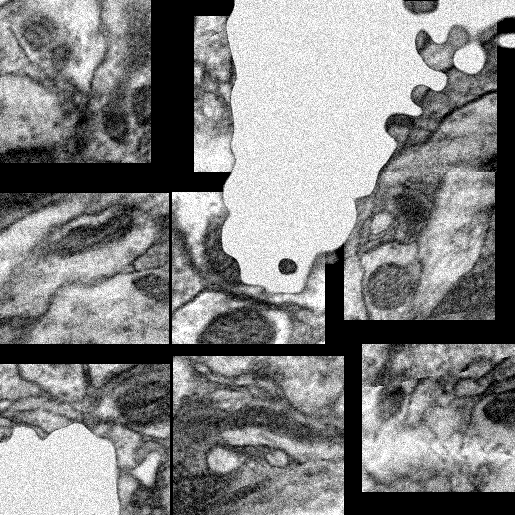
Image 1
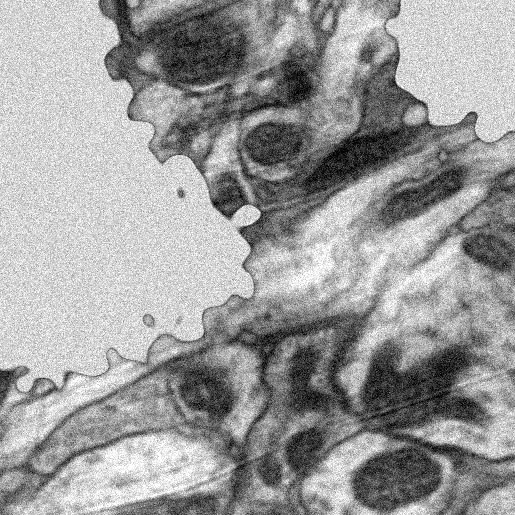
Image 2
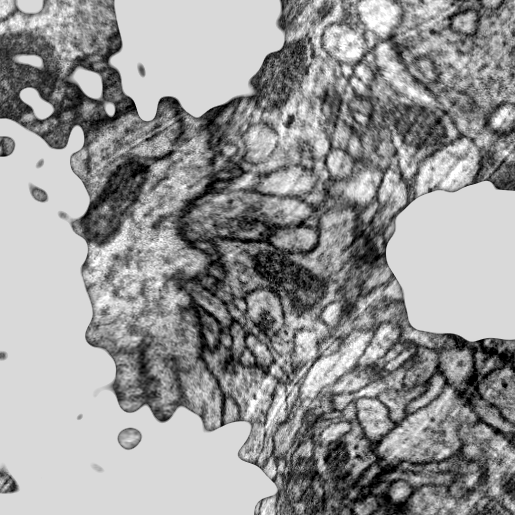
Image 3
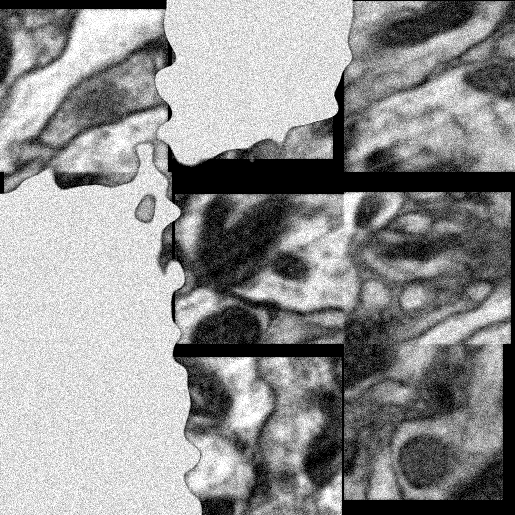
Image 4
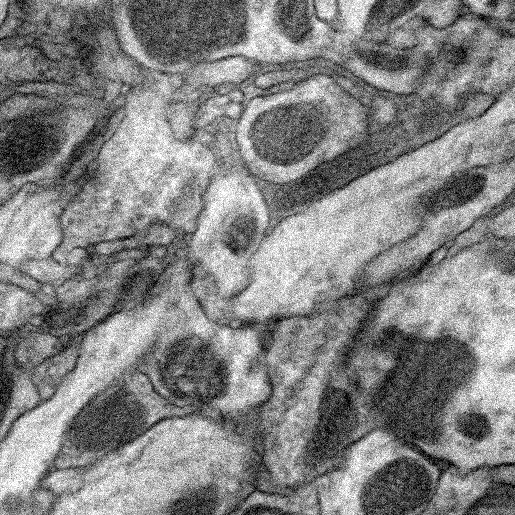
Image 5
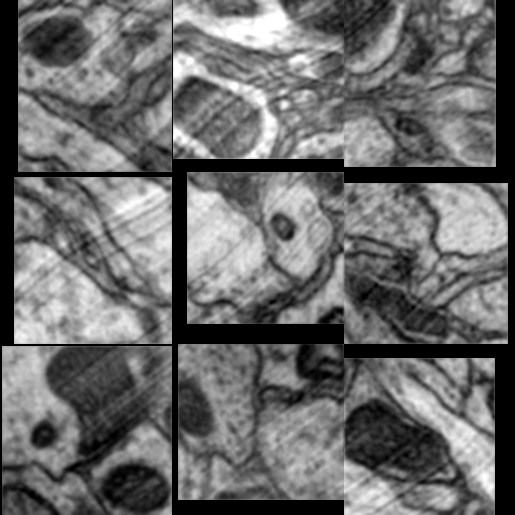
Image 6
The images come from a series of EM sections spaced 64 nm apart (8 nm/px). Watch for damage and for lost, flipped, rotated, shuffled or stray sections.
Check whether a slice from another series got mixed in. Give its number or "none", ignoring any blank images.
3

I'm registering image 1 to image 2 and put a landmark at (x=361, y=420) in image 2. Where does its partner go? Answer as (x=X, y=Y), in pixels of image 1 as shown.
(x=204, y=276)

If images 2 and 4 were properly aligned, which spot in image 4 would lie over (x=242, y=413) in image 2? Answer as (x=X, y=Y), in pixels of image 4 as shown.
(x=246, y=417)

